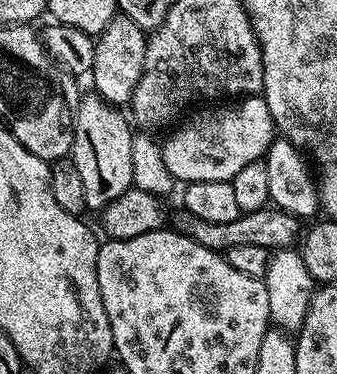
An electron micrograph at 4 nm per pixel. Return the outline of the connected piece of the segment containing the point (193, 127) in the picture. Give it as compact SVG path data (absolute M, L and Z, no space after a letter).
M262 95L210 107L162 141L166 168L177 182L231 181L247 164L261 160L276 138L276 125Z

